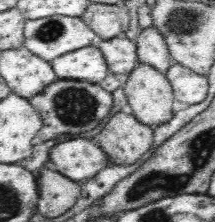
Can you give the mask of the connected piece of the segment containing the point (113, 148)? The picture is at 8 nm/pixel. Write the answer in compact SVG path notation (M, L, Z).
M123 112L107 121L94 141L105 151L110 166L135 165L153 144L152 127Z

